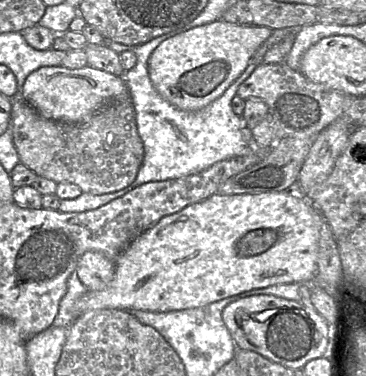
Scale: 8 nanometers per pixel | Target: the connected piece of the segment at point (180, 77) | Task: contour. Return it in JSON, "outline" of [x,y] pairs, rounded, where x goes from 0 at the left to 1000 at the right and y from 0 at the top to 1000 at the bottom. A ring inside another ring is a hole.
{"outline":[[[601,51],[467,98],[445,109],[407,154],[413,221],[475,285],[503,295],[549,293],[601,258],[667,191],[702,130],[743,85],[732,72]]]}

